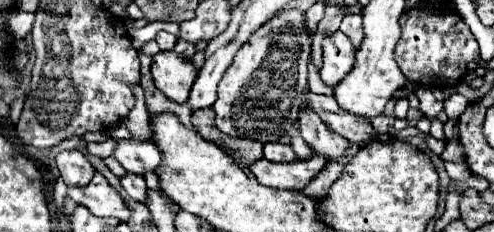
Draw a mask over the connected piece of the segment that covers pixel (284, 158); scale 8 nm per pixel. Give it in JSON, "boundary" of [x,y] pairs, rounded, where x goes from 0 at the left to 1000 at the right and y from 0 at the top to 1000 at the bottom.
{"boundary":[[[557,612],[557,621],[536,621],[536,681],[545,690],[545,698],[593,698],[593,690],[601,690],[601,672],[597,672],[597,655],[593,655],[593,638],[581,621],[565,621],[565,612]]]}

